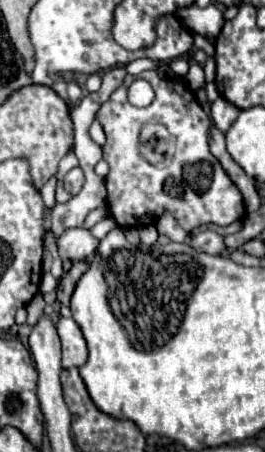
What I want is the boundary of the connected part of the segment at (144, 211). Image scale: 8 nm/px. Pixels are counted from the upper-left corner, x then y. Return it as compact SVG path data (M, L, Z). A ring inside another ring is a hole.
M157 71L127 75L123 85L109 97L109 101L101 105L95 119L103 125L107 135L103 145L103 159L109 163L109 173L105 177L107 203L111 217L119 227L153 225L167 211L187 233L205 223L231 225L245 219L245 205L237 185L227 177L219 161L209 151L211 119L199 105L195 93L183 83L183 79L165 79L159 77ZM135 79L149 81L155 91L155 101L145 109L137 109L127 101L127 89ZM151 121L165 125L167 131L177 139L177 151L169 167L155 167L139 153L139 131L145 123ZM173 173L175 177L169 177Z

